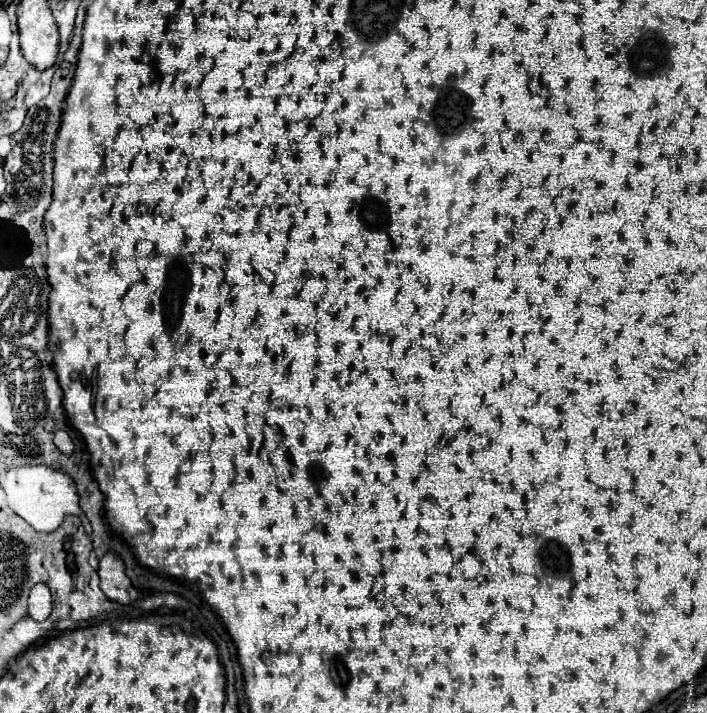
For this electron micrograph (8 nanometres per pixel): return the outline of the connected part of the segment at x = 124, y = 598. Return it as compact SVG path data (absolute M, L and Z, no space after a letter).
M107 553L99 563L99 577L103 593L121 605L131 605L141 597L141 593L131 585L129 577L125 575L125 567L121 557Z

